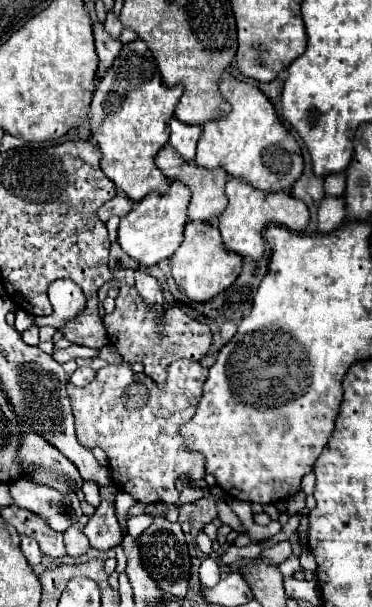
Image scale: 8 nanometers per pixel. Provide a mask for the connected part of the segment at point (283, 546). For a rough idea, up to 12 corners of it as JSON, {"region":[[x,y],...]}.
{"region":[[290,542],[262,550],[260,558],[278,566],[292,554]]}

